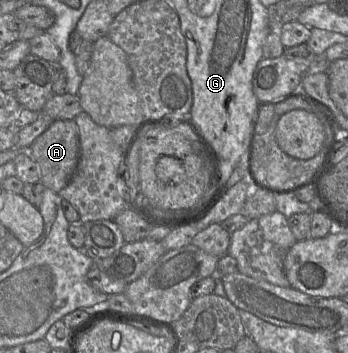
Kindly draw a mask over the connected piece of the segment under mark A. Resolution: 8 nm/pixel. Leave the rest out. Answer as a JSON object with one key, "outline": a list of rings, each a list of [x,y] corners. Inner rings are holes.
{"outline":[[[54,120],[28,148],[38,164],[40,182],[58,193],[72,178],[79,160],[79,131],[72,120]]]}

